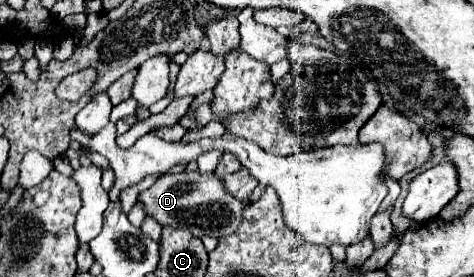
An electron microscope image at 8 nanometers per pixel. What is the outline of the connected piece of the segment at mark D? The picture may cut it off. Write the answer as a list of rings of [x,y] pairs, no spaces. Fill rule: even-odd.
[[[180,172],[180,174],[164,174],[160,176],[148,190],[144,190],[138,200],[144,206],[146,216],[154,218],[160,226],[176,226],[190,230],[194,236],[228,236],[240,226],[242,210],[246,202],[234,200],[224,188],[222,180],[214,174],[198,174],[198,172]]]

